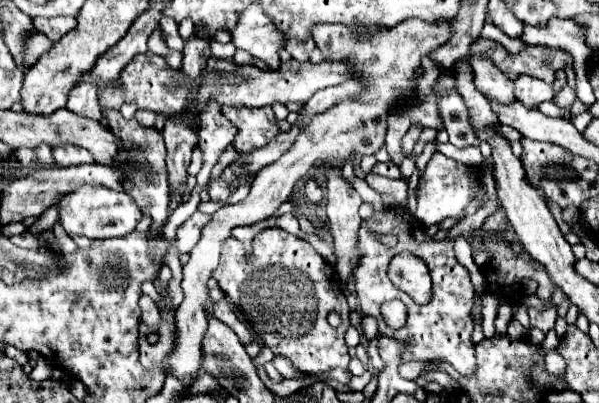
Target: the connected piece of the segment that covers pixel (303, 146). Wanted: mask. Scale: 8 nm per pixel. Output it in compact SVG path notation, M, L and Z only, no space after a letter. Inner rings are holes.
M407 19L405 23L397 23L397 27L373 27L369 31L361 31L359 27L345 27L341 23L317 23L313 25L313 41L315 45L321 49L323 59L325 61L341 61L341 63L353 63L353 67L357 67L357 77L361 77L365 81L361 97L359 99L345 99L333 107L329 107L327 111L315 115L311 119L311 123L299 133L299 137L295 139L293 147L281 155L279 161L267 165L265 169L261 169L257 173L257 179L253 179L251 191L247 195L247 199L243 203L239 203L237 207L221 207L217 213L211 215L211 221L203 227L201 231L201 239L199 243L193 247L191 251L191 259L189 263L183 267L183 291L185 291L185 301L181 303L181 307L175 313L175 329L177 329L177 343L173 343L171 353L165 357L163 365L165 371L177 379L181 379L181 383L185 383L185 387L189 387L189 383L193 383L193 379L197 379L199 369L201 369L201 339L207 331L207 315L205 315L205 303L209 299L209 289L207 289L207 279L211 277L213 269L217 269L219 265L219 251L221 251L221 243L229 237L231 229L235 225L253 225L261 219L267 219L271 215L277 213L279 205L293 193L295 183L305 177L309 173L311 167L317 165L335 165L335 167L343 167L347 159L351 157L363 157L363 155L375 155L379 151L379 147L383 147L385 143L385 133L387 133L387 115L391 111L391 107L395 105L395 101L407 101L411 95L415 95L415 87L413 87L413 77L421 67L421 55L427 55L431 51L435 51L437 47L445 45L449 35L451 35L451 21L439 21L439 23L425 23L421 19Z

